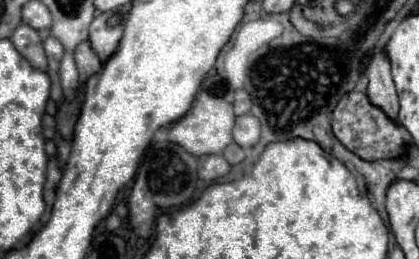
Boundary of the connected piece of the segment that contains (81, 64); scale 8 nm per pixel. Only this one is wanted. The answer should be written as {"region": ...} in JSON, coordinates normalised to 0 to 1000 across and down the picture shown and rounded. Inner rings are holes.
{"region":[[[193,162],[179,193],[179,247],[189,270],[189,301],[193,317],[203,317],[217,286],[241,270],[241,232],[232,224],[232,208],[217,193],[212,162]]]}

